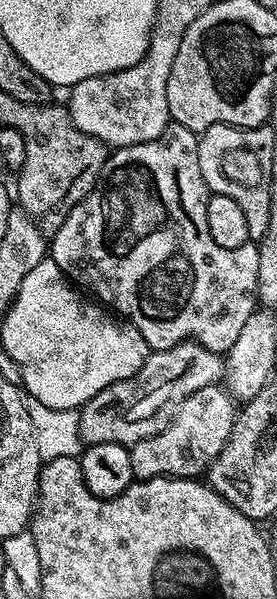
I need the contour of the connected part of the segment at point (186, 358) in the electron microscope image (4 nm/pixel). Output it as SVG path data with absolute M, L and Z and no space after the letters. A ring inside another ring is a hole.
M191 340L179 342L169 350L149 353L134 377L102 388L98 396L79 407L81 443L89 446L122 444L131 448L138 440L162 432L162 428L172 423L180 405L194 396L194 392L217 385L223 379L225 365L221 355Z

